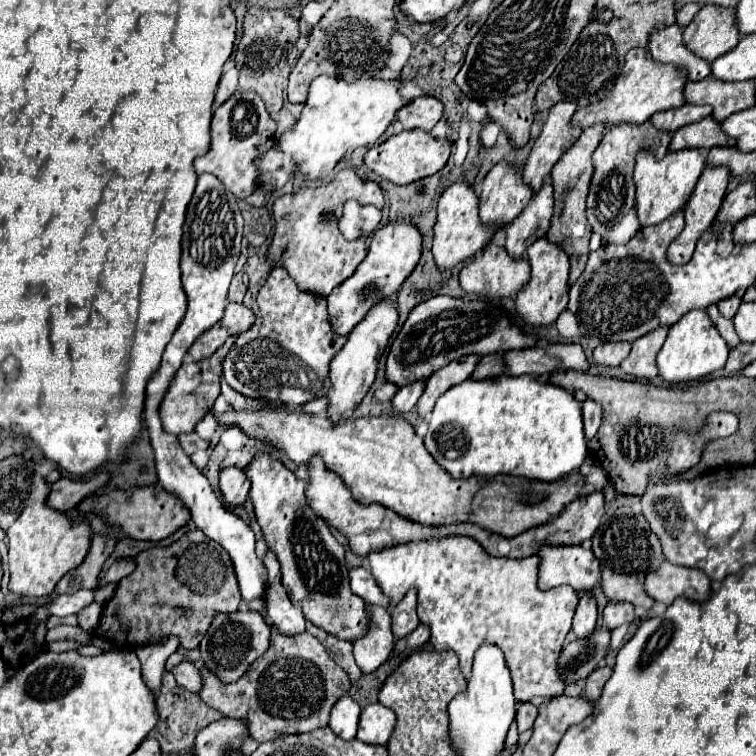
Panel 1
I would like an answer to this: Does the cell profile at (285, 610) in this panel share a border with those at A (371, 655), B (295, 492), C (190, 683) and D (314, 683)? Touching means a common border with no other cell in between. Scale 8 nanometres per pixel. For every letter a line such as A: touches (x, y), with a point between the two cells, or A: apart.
A: apart
B: touches (283, 586)
C: apart
D: touches (285, 632)

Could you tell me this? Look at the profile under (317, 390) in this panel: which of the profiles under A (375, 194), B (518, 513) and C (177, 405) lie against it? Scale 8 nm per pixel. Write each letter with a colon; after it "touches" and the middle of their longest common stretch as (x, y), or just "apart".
A: touches (295, 282)
B: touches (287, 406)
C: touches (221, 361)

